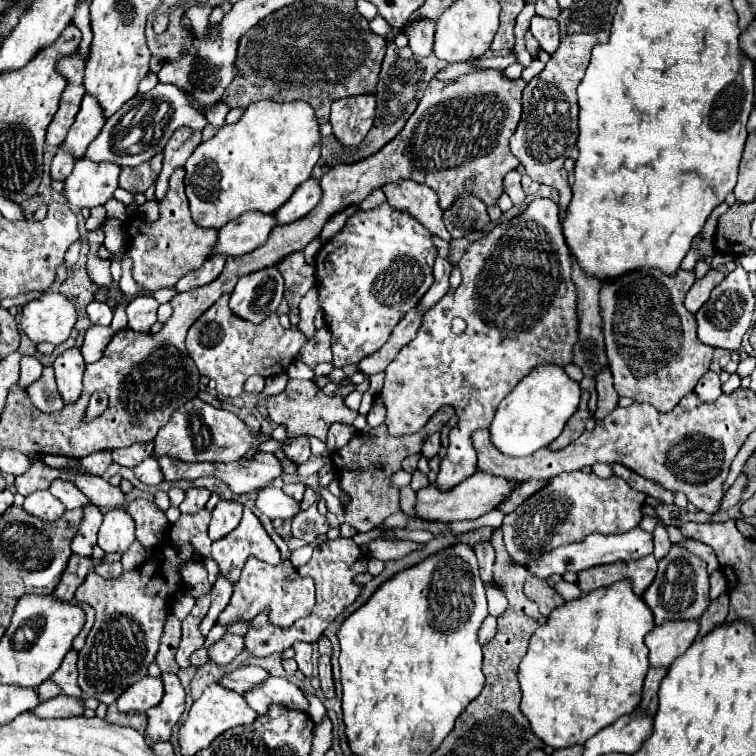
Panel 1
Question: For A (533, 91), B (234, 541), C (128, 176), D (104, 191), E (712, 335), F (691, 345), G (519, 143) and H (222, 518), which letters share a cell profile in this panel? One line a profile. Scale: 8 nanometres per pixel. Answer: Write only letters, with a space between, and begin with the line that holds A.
A G
B
C
D
E
F
H

